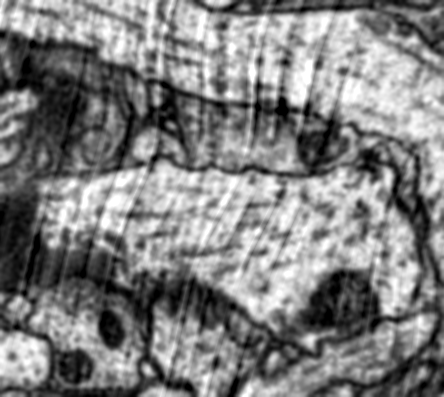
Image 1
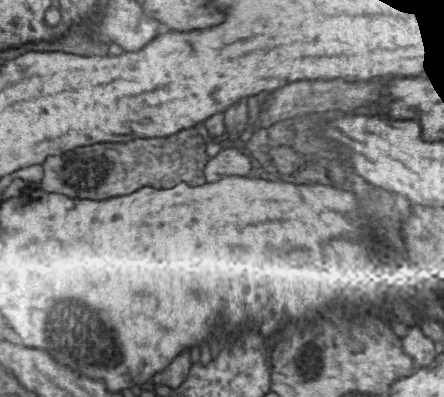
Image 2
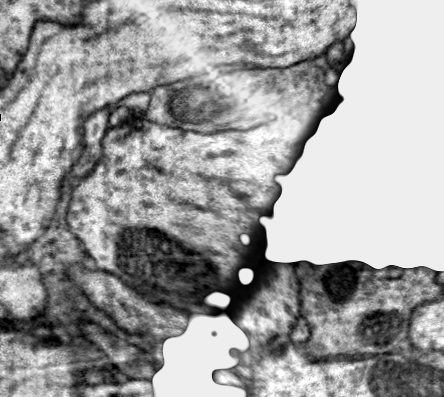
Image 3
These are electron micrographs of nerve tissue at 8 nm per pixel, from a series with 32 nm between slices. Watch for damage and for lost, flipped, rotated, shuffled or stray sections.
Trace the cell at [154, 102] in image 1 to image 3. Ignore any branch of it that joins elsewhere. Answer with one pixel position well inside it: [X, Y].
[335, 52]

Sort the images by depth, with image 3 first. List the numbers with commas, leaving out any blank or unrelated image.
3, 2, 1

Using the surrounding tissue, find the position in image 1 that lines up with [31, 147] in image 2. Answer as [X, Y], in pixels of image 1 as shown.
[370, 113]

